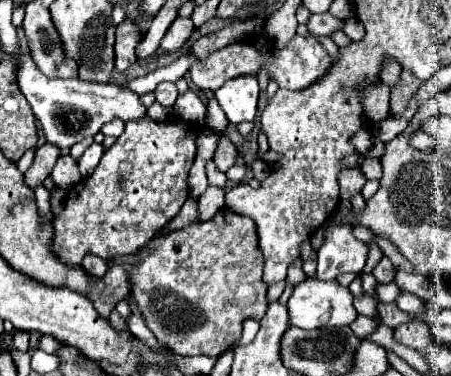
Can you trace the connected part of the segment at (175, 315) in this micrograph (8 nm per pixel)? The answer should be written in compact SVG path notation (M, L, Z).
M229 209L229 221L227 221L227 213L223 211L223 221L221 221L221 213L217 213L211 221L205 221L201 225L187 225L179 231L173 231L169 235L161 235L157 233L151 243L143 249L139 249L133 255L123 255L123 257L113 257L107 261L107 267L113 265L123 265L129 273L131 273L131 281L133 281L133 289L131 289L131 299L137 305L137 311L141 315L145 315L147 327L153 331L153 335L157 337L157 341L161 345L165 345L167 349L171 349L177 355L211 355L211 357L219 357L229 345L233 345L241 333L243 333L243 321L245 319L263 319L263 313L267 311L267 285L263 281L263 253L259 249L259 237L257 237L257 229L251 217L243 217L239 213L233 213Z

